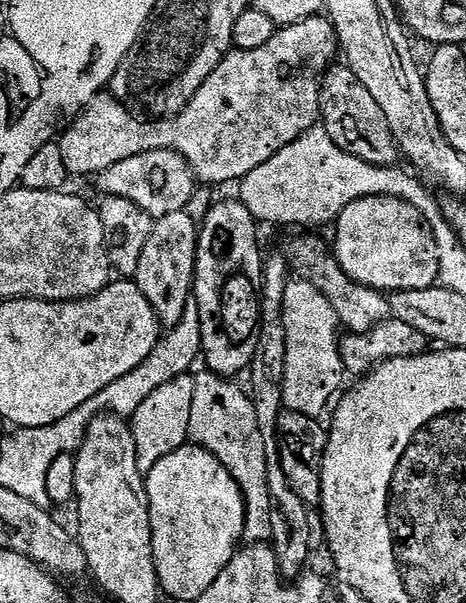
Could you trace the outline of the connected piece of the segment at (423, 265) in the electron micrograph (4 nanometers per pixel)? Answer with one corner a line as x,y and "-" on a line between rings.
359,197
340,212
334,222
336,229
336,249
334,256
341,271
367,289
379,289
387,295
398,291
418,291
430,289
437,284
439,262
434,252
431,236
415,208
400,197

